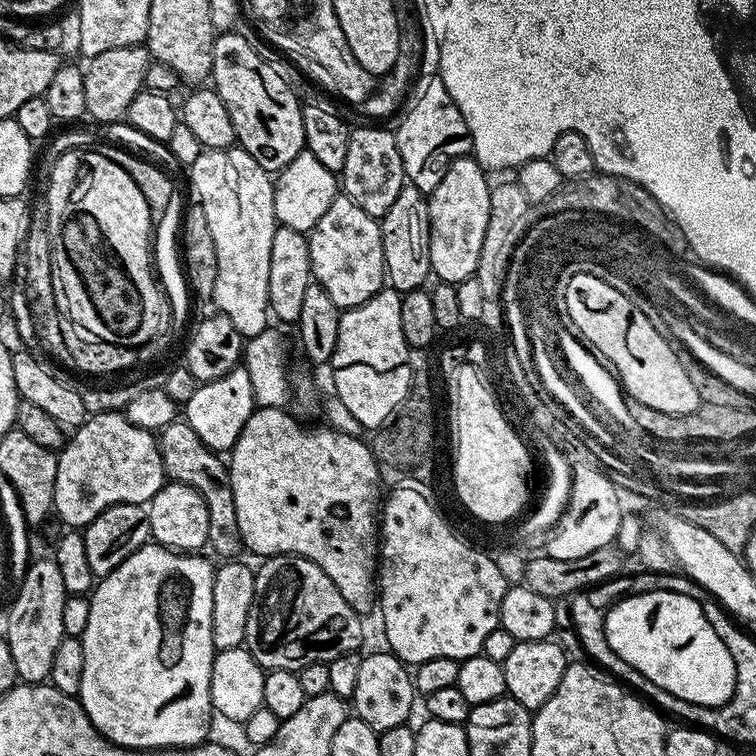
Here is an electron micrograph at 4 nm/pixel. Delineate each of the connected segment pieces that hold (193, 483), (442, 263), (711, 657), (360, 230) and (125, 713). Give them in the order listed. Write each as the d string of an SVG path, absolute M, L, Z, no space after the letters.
M177 418L161 428L158 433L158 443L165 477L169 481L198 490L198 494L202 494L206 502L206 510L210 510L210 534L208 535L210 548L213 548L218 555L224 556L220 558L239 557L242 545L238 530L238 514L234 511L234 490L228 477L228 464L220 461L223 459L208 448L206 442L198 438L198 434L194 434L194 430L183 418Z
M471 155L459 156L446 170L442 182L428 196L430 218L430 262L437 281L457 285L475 277L486 222L490 222L490 180Z
M640 592L636 596L625 596L604 613L604 629L610 650L614 650L622 662L630 662L637 674L649 680L652 688L660 688L683 703L703 708L720 708L734 694L734 658L730 658L730 650L722 646L722 638L714 634L714 626L706 622L706 614L702 614L702 606L698 606L693 596L685 592Z
M340 194L337 195L334 202L330 202L326 214L322 214L322 218L318 218L318 222L311 232L307 233L307 238L315 283L321 284L326 290L326 294L330 294L330 298L335 302L337 308L343 310L358 306L362 302L366 302L366 298L370 298L375 292L385 287L382 234L377 217L366 214L366 210L362 210L362 206L358 206L348 196Z
M149 542L103 577L90 593L90 622L79 637L84 669L78 699L97 732L121 748L194 748L209 739L208 727L214 717L210 698L214 564L202 557L171 552Z

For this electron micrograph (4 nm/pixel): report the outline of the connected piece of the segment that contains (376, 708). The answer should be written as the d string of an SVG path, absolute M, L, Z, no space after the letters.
M390 650L361 655L358 666L358 682L354 685L354 694L350 697L350 708L355 719L366 722L377 734L394 730L394 726L408 724L408 715L412 712L412 703L417 703L418 693L413 673L409 665L398 659Z

